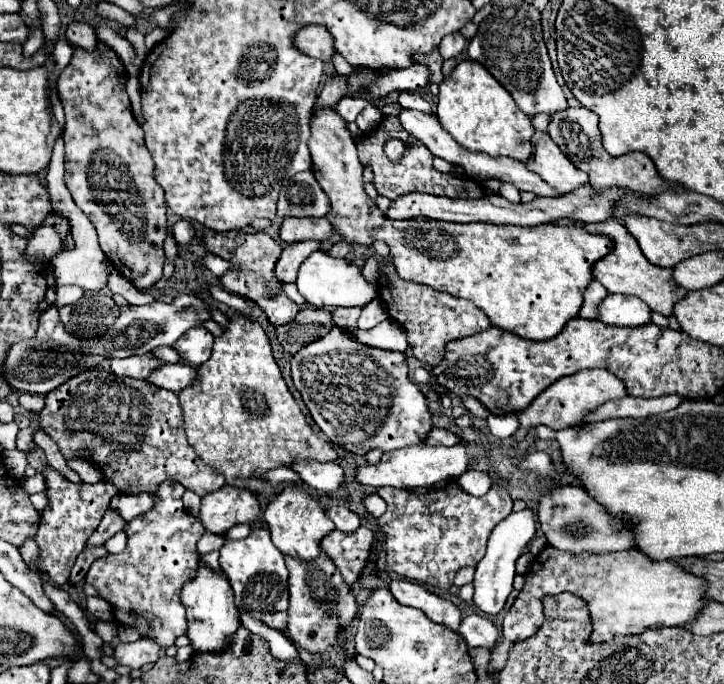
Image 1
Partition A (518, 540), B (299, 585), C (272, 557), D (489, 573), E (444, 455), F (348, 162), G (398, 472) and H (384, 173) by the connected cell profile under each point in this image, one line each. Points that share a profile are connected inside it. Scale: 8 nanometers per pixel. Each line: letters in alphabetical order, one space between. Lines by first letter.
A D
B
C
E G
F
H

